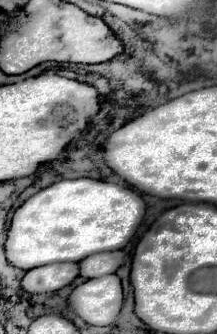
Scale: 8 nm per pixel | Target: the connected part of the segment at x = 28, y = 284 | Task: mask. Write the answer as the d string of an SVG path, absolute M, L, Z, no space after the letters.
M64 263L64 265L46 265L40 269L26 271L22 277L22 289L30 295L52 293L66 285L70 285L78 277L78 263Z

